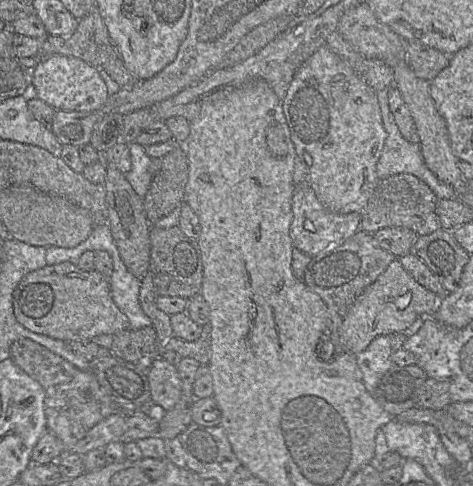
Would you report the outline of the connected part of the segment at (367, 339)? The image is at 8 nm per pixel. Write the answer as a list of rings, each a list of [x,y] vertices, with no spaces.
[[[396,258],[350,307],[339,329],[340,341],[347,352],[360,353],[376,337],[402,333],[418,317],[433,316],[440,300],[420,285]]]

